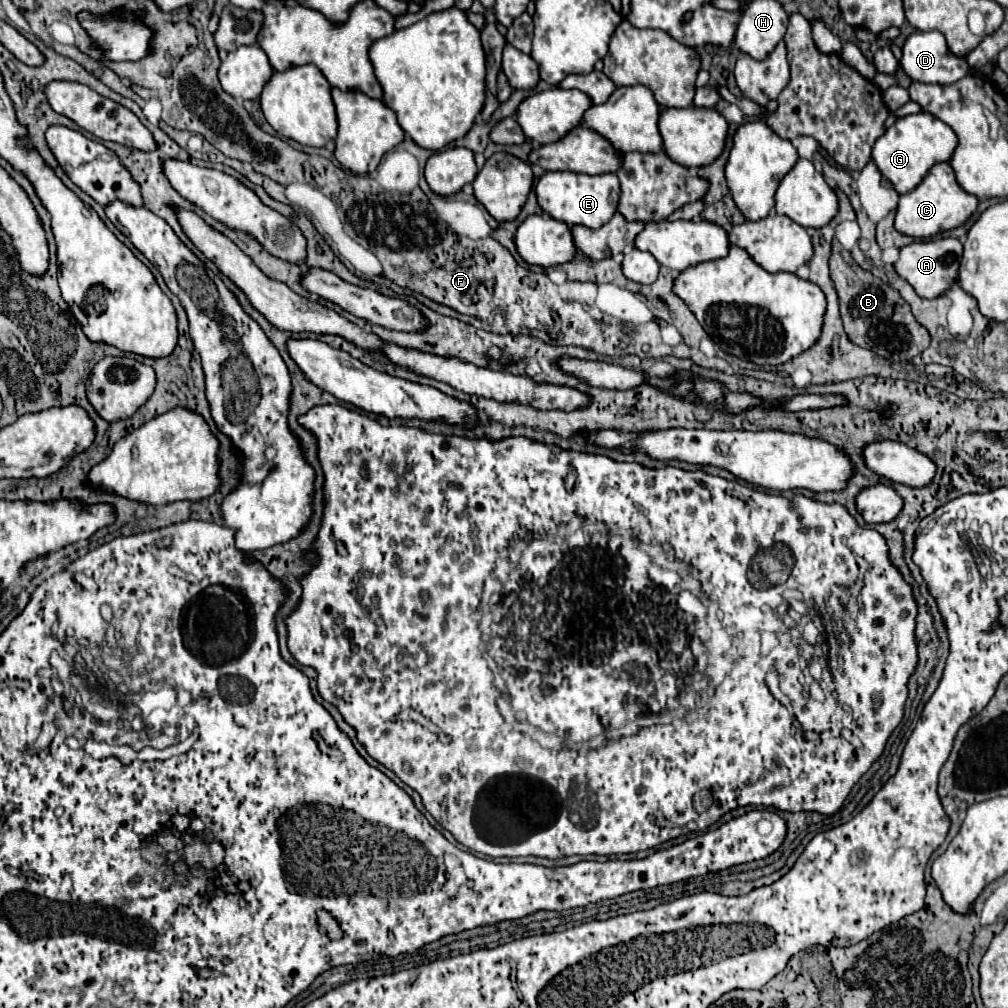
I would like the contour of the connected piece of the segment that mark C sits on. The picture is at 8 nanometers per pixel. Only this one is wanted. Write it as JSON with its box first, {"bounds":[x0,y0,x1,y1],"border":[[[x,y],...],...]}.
{"bounds":[895,163,979,239],"border":[[[937,163],[929,169],[923,181],[909,193],[899,195],[899,205],[895,211],[895,229],[903,235],[911,235],[917,239],[927,239],[941,231],[955,229],[963,225],[971,213],[977,209],[979,199],[967,191],[963,191],[953,175],[949,163]]]}

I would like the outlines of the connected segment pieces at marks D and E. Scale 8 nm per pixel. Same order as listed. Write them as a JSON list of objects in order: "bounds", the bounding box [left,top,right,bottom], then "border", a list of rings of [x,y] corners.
[{"bounds":[899,31,969,83],"border":[[[917,31],[909,35],[899,65],[907,77],[921,83],[955,83],[969,71],[963,57],[947,51],[939,31]]]},{"bounds":[535,173,619,229],"border":[[[543,173],[535,185],[535,195],[543,213],[567,225],[585,225],[589,229],[601,229],[617,211],[619,181],[613,173],[587,175],[587,173]]]}]

